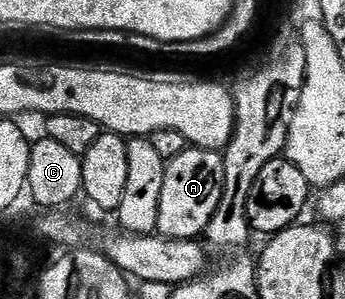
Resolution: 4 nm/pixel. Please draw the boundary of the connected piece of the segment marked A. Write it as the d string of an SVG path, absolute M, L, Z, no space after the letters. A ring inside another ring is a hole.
M187 146L179 158L168 161L163 178L163 194L159 194L157 232L167 240L197 240L204 237L211 214L223 198L225 157L221 152Z

